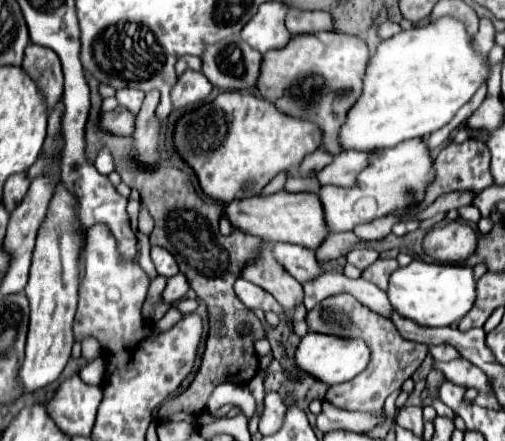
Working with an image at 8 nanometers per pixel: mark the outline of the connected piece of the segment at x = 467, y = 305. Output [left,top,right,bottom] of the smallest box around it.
[388,259,476,327]

